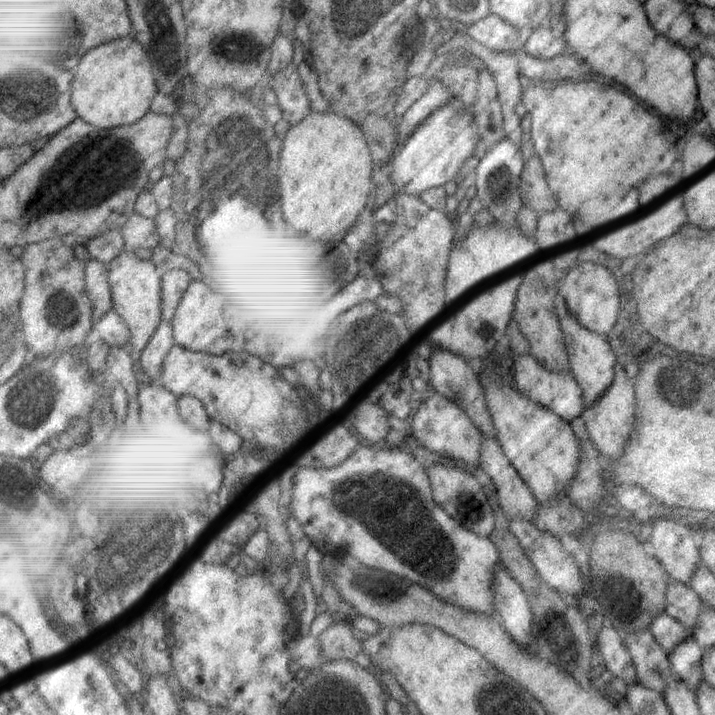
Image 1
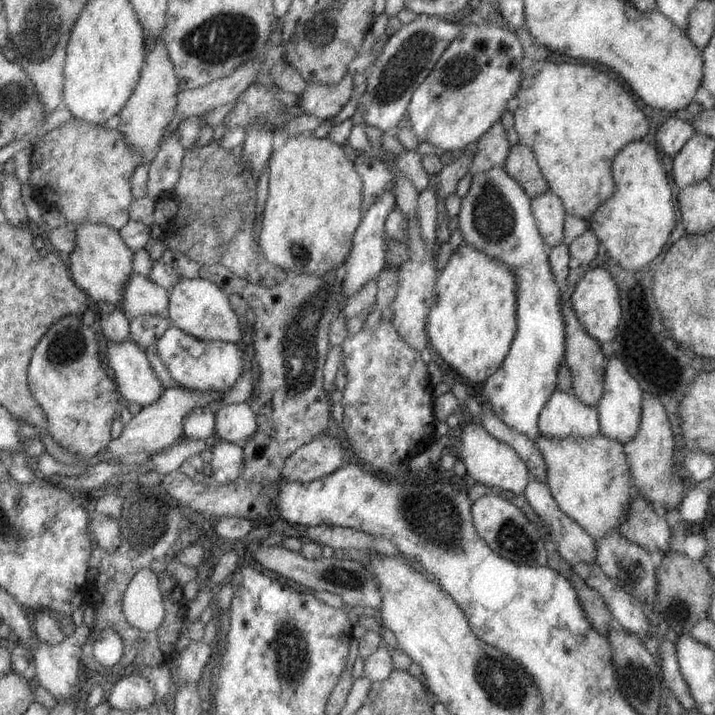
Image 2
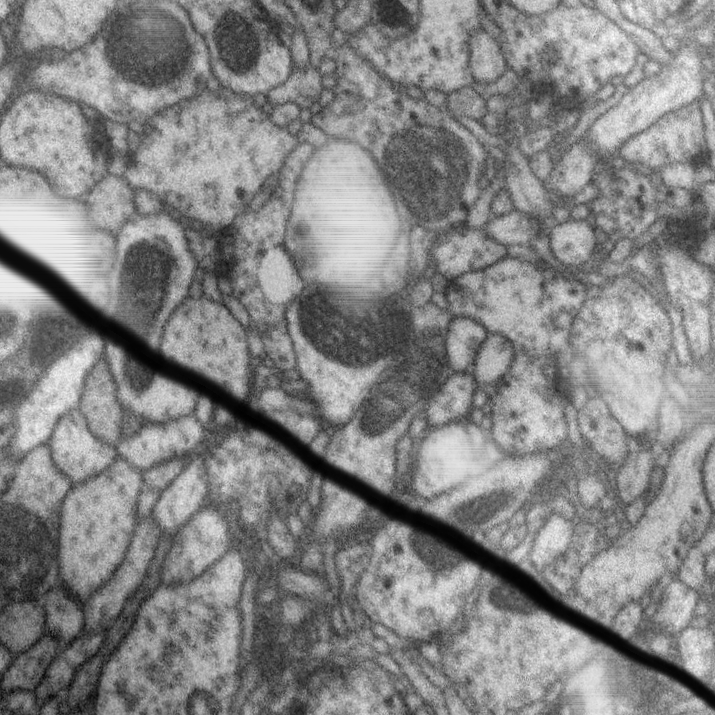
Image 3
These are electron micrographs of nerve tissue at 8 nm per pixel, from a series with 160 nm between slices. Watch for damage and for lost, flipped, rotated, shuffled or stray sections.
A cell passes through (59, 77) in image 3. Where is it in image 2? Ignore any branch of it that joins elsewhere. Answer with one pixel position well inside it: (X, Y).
(477, 74)

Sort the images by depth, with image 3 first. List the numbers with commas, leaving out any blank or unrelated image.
3, 2, 1

